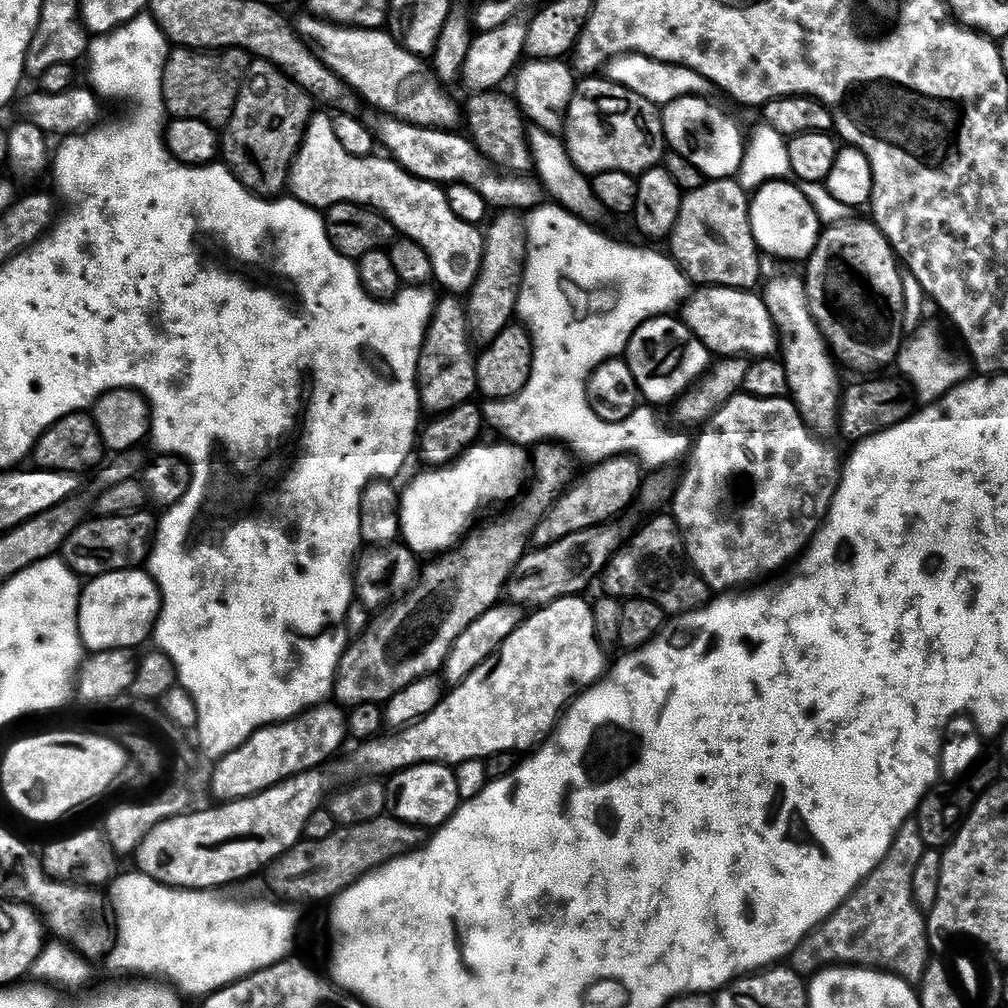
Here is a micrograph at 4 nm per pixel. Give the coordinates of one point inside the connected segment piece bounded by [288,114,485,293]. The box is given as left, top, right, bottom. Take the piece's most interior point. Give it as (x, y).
(323, 175)

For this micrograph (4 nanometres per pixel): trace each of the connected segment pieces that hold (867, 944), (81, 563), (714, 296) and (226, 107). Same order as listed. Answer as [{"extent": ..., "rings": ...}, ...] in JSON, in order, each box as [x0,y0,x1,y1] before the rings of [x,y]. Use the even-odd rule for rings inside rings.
[{"extent":[790,818,930,982],"rings":[[[909,818],[892,839],[892,845],[884,861],[856,887],[842,902],[837,912],[829,916],[820,927],[809,932],[807,938],[792,951],[790,964],[801,976],[808,978],[813,974],[833,966],[863,966],[881,969],[883,958],[890,958],[889,971],[909,982],[919,981],[925,968],[930,963],[930,945],[926,931],[926,916],[916,907],[916,899],[912,893],[914,886],[914,870],[918,862],[922,862],[926,849],[924,839],[918,830],[915,819]]]},{"extent":[62,510,158,578],"rings":[[[141,510],[129,512],[127,515],[85,519],[64,543],[62,549],[64,563],[81,578],[139,569],[151,556],[152,545],[156,543],[158,520],[149,512]]]},{"extent":[682,286,779,358],"rings":[[[711,286],[685,303],[682,318],[709,353],[724,358],[768,358],[779,349],[779,333],[763,297],[752,290]]]},{"extent":[162,47,253,129],"rings":[[[173,47],[164,63],[162,78],[163,107],[168,107],[169,117],[181,120],[194,118],[194,122],[206,122],[213,128],[223,129],[234,114],[238,94],[248,76],[253,57],[243,48],[201,50],[199,48]]]}]

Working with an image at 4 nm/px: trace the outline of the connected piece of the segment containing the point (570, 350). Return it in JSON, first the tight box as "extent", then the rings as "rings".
{"extent":[483,202,690,462],"rings":[[[545,202],[527,213],[528,262],[524,266],[524,281],[516,303],[516,316],[532,336],[532,373],[530,382],[526,382],[518,395],[499,401],[495,406],[488,406],[492,408],[485,407],[483,414],[487,427],[497,428],[505,441],[523,448],[528,446],[528,442],[559,442],[571,451],[584,454],[592,460],[590,462],[599,462],[629,451],[629,442],[636,442],[636,428],[640,428],[640,420],[628,416],[621,421],[624,428],[604,428],[603,418],[595,412],[589,400],[590,379],[597,368],[627,353],[630,338],[638,326],[653,316],[671,313],[676,296],[680,302],[687,301],[690,281],[683,268],[676,272],[680,265],[671,255],[663,256],[648,248],[619,244],[580,220],[583,219],[577,213],[561,208],[555,202]]]}

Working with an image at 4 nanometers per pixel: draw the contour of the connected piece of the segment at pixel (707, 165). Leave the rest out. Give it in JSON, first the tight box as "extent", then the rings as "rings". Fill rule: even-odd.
{"extent":[663,94,746,180],"rings":[[[700,94],[683,96],[672,104],[663,105],[664,138],[671,151],[694,162],[708,180],[727,180],[739,173],[744,161],[746,136],[718,105],[704,99],[708,98]]]}

